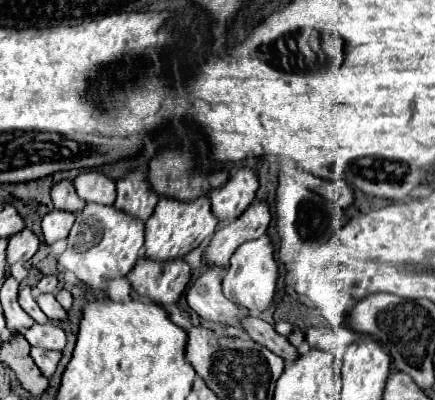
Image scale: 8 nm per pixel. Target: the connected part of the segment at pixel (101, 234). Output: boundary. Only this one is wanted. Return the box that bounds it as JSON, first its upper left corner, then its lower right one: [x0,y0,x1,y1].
[58,203,144,289]

